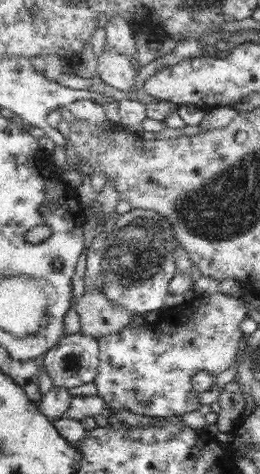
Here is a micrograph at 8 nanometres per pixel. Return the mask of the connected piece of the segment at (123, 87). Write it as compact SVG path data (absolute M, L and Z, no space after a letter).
M106 42L105 49L98 58L98 78L108 86L124 92L130 90L134 84L136 71L129 56L114 49L111 43Z

